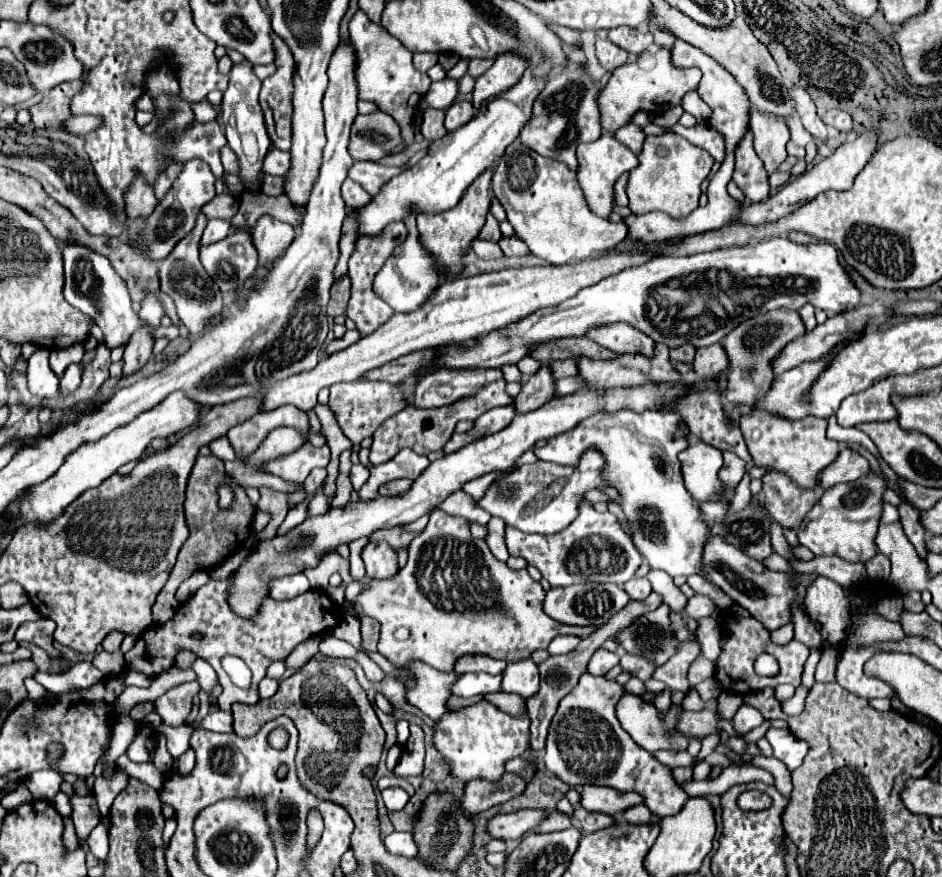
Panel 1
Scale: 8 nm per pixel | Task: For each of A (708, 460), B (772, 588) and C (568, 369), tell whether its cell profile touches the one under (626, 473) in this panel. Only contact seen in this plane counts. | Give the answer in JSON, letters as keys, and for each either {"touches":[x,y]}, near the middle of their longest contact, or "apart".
{"A":{"touches":[682,476]},"B":{"touches":[702,552]},"C":"apart"}

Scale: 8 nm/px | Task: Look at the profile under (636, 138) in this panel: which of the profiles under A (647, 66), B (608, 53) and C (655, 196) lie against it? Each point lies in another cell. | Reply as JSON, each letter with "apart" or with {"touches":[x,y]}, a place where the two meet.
{"A":{"touches":[621,127]},"B":"apart","C":{"touches":[642,145]}}

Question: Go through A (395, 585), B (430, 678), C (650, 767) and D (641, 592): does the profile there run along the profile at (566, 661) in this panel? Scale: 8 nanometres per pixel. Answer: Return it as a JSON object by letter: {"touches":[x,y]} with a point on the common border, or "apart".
{"A":{"touches":[588,633]},"B":"apart","C":{"touches":[557,707]},"D":{"touches":[643,599]}}

